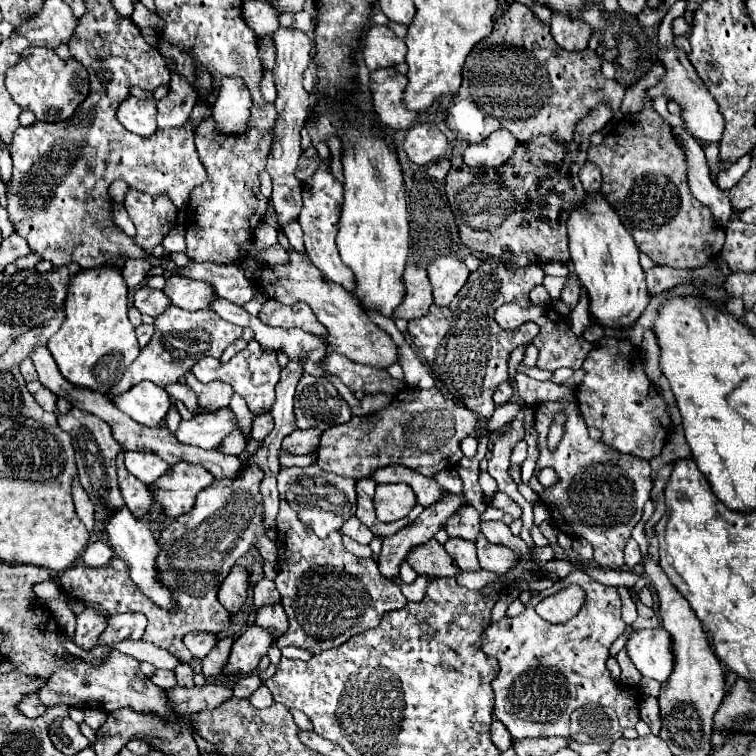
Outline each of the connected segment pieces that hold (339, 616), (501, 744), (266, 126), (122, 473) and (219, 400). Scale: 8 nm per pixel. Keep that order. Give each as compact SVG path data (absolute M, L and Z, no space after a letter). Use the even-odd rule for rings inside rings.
M281 500L277 514L277 532L279 574L275 584L289 616L289 632L277 640L277 648L297 646L313 656L321 654L341 646L355 634L375 628L385 612L399 610L407 604L401 588L393 580L381 576L373 558L357 558L349 554L341 544L339 532L325 540L317 538L285 500Z
M493 718L493 724L491 724L491 740L499 748L499 752L505 752L505 748L509 748L509 744L513 744L507 728L497 718Z
M251 106L251 130L241 136L217 136L211 117L195 132L195 146L207 170L207 182L197 186L189 198L187 256L193 262L233 264L241 252L239 244L249 242L257 224L267 212L267 200L259 192L259 174L265 170L271 152L271 128L277 120L273 106Z
M123 462L117 464L117 478L119 478L121 496L123 496L125 504L127 504L127 508L129 508L137 518L143 518L143 516L147 514L151 502L153 502L153 500L151 500L151 494L149 494L149 488L147 488L141 480L133 478L133 476L127 472L127 468L125 468Z
M193 372L185 374L187 378L187 386L193 388L193 392L197 394L197 400L201 404L203 412L215 412L223 406L229 406L229 400L233 396L233 390L229 384L225 382L213 382L213 384L201 384Z

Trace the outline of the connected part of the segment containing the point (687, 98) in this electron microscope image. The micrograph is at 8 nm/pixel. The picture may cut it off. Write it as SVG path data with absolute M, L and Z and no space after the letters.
M669 48L669 50L659 50L657 58L665 64L667 74L663 76L663 82L659 82L657 86L649 88L649 96L667 96L673 98L675 102L679 102L683 106L683 120L687 124L687 128L691 130L691 136L701 138L703 142L719 142L721 140L721 132L723 132L723 120L721 114L717 112L717 102L713 100L713 96L709 94L709 90L705 90L705 86L701 84L701 78L697 76L693 64L689 62L687 54L679 48Z

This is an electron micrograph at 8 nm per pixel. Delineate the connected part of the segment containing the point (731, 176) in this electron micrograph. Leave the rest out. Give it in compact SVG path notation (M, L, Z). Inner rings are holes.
M743 156L743 158L737 160L729 170L719 172L719 176L717 176L717 186L719 186L721 190L731 190L731 188L741 180L741 176L749 170L749 162L751 162L751 158L749 158L749 156Z

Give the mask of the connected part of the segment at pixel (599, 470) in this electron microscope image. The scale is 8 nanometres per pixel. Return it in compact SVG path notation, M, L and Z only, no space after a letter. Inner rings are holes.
M577 400L573 402L545 402L535 408L535 430L539 434L539 460L529 486L539 494L541 502L547 504L551 510L553 524L559 532L567 536L579 536L591 542L595 550L595 562L601 568L621 568L623 562L623 548L631 536L633 526L641 520L643 504L649 500L651 492L651 466L647 460L625 456L589 438L587 424L581 416ZM557 410L569 412L569 420L565 424L563 440L559 442L555 452L547 450L547 432ZM551 466L557 472L557 482L549 488L541 486L539 472Z

